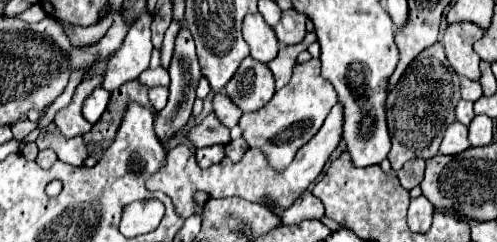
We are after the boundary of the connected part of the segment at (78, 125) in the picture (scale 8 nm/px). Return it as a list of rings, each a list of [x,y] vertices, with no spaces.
[[[92,76],[92,78],[86,78],[78,84],[74,96],[72,96],[72,102],[62,108],[56,118],[54,118],[54,124],[58,126],[58,130],[66,136],[66,138],[74,138],[74,136],[84,136],[86,132],[90,132],[90,122],[82,116],[82,104],[86,100],[86,96],[90,96],[90,92],[94,88],[98,88],[102,82],[102,76]]]

